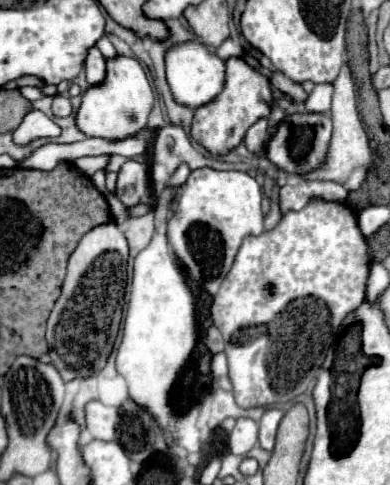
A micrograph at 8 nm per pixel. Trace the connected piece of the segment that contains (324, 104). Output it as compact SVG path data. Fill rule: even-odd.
M319 83L319 85L315 85L309 99L305 101L305 109L325 113L331 109L331 99L333 99L333 85L331 83Z

